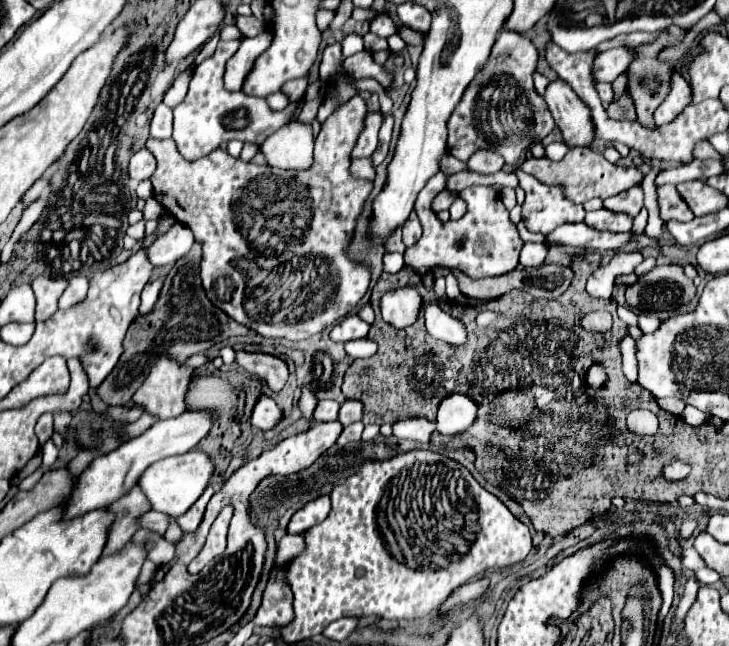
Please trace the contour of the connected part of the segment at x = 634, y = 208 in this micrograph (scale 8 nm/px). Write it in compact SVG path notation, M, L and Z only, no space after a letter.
M632 186L630 190L622 192L622 194L616 194L616 196L610 196L604 200L602 204L606 210L612 210L612 212L622 212L622 214L628 214L630 218L636 218L638 212L642 210L644 206L644 194L642 194L642 186Z

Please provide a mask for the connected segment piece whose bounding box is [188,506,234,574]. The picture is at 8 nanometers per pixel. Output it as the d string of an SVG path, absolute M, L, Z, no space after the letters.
M226 506L218 514L218 518L214 520L214 524L210 528L210 534L208 534L208 540L206 540L202 552L188 566L188 572L190 574L198 574L212 558L220 556L226 550L226 534L228 534L228 524L232 520L232 514L234 514L234 508L232 506Z

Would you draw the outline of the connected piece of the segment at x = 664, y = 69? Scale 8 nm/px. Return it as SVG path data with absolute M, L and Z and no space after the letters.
M660 32L656 40L648 42L648 44L640 44L634 48L636 58L630 62L626 74L628 74L628 82L626 82L626 92L630 94L634 106L636 106L636 114L638 114L638 122L644 128L656 128L654 124L654 110L666 100L666 96L670 94L670 80L674 74L674 66L670 66L668 62L660 60L660 52L668 46L676 46L680 44L680 38L674 38L666 32Z

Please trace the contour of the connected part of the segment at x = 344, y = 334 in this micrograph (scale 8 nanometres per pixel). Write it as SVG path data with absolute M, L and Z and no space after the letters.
M350 314L346 316L342 322L338 322L332 332L330 332L330 338L334 342L348 342L348 340L358 340L358 338L366 338L370 326L360 320L360 316L356 314Z

